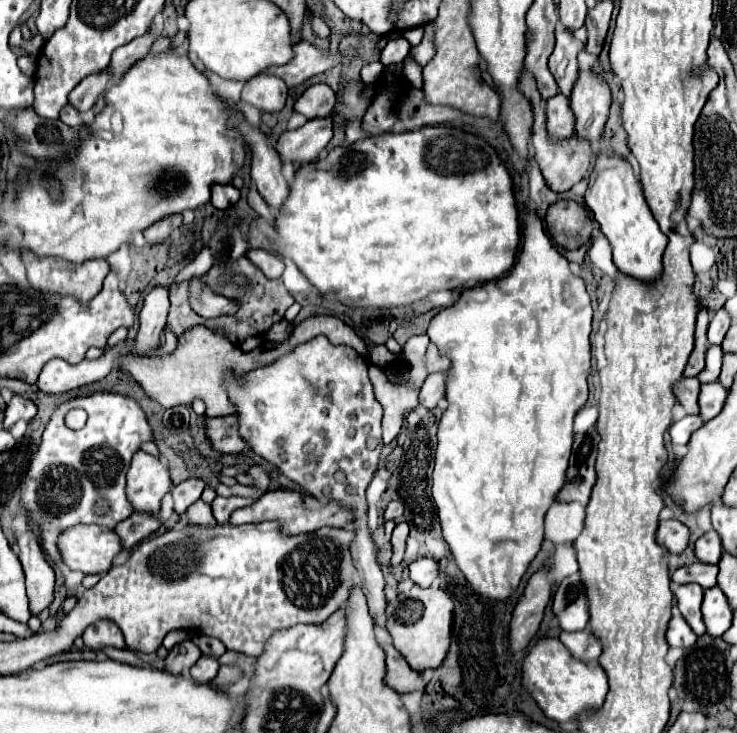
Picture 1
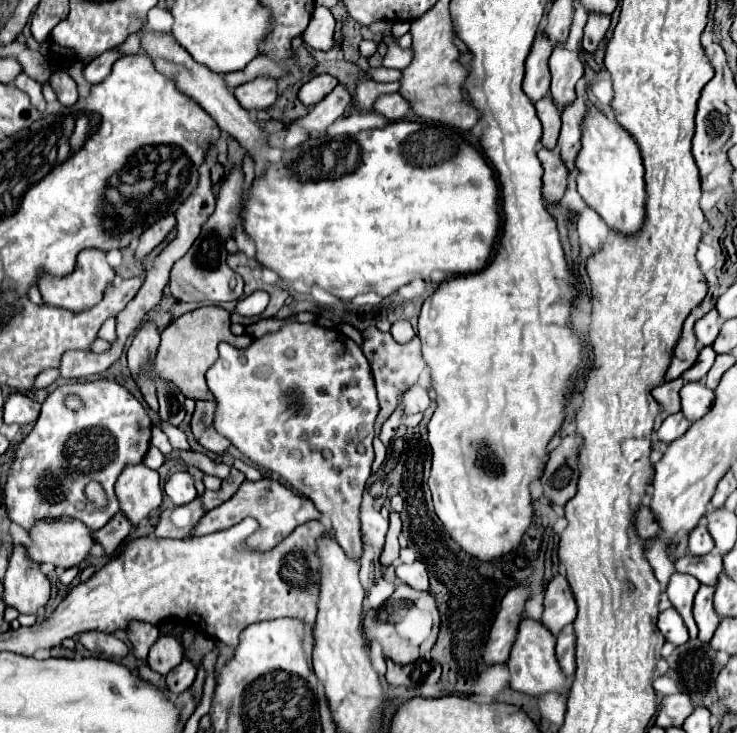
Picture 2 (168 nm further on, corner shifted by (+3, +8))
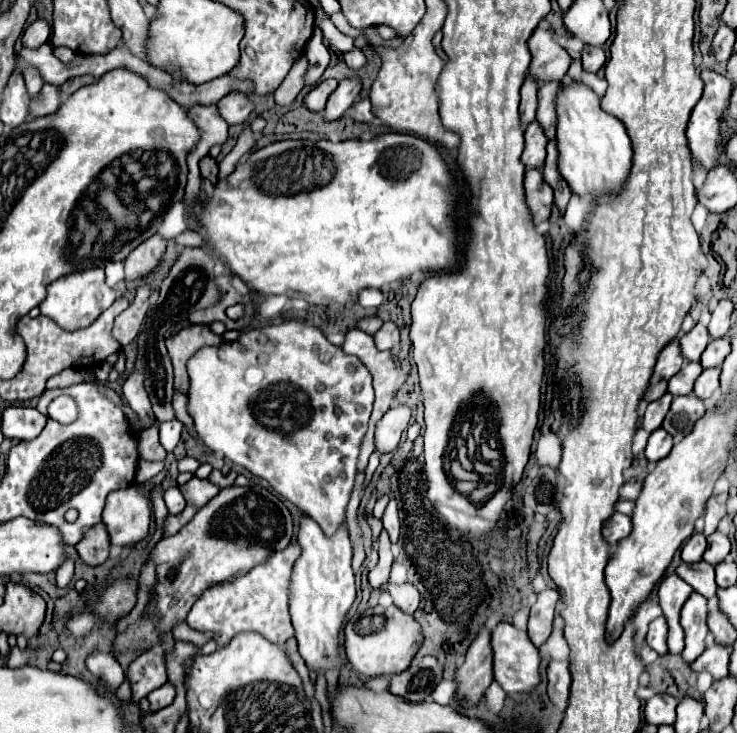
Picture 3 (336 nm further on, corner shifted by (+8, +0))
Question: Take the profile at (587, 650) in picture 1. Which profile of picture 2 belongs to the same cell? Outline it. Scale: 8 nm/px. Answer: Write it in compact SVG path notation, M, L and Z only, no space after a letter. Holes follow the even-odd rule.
M571 626L563 628L563 632L559 632L557 636L557 660L561 664L561 670L567 676L575 674L575 634L571 630Z

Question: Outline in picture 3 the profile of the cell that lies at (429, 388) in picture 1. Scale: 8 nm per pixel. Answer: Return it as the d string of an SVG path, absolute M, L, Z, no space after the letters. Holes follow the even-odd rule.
M394 406L382 416L382 420L378 420L374 430L374 446L380 454L392 452L398 446L400 434L408 428L410 414L412 410L408 406Z

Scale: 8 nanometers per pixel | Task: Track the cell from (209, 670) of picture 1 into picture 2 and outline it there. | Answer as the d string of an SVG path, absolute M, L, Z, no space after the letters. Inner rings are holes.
M185 658L177 668L173 668L167 674L167 688L173 694L181 694L183 690L187 690L193 684L195 676L197 676L197 666Z

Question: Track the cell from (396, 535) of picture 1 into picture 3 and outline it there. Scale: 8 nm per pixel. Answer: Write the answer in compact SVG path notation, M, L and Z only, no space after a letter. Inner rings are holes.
M382 530L380 534L380 562L378 566L368 572L368 582L370 582L370 588L372 590L380 590L386 582L388 582L388 576L390 576L390 568L392 568L392 550L390 550L390 540L388 540L388 532Z

